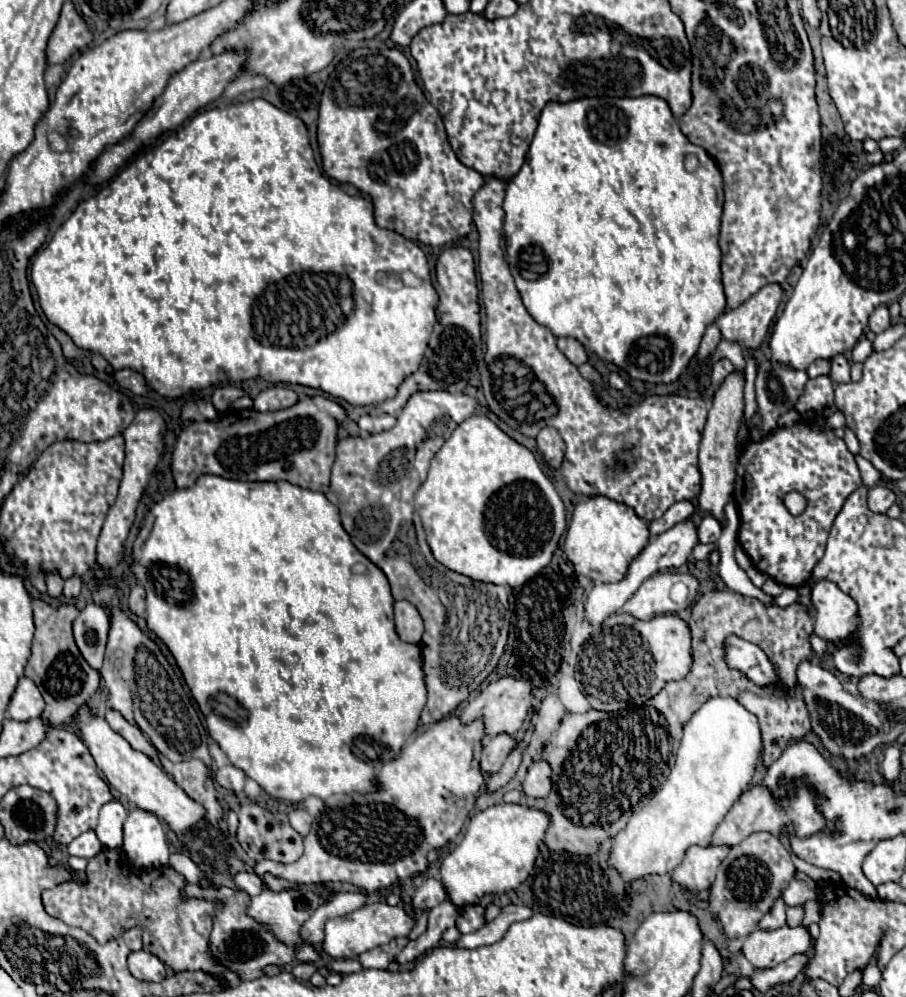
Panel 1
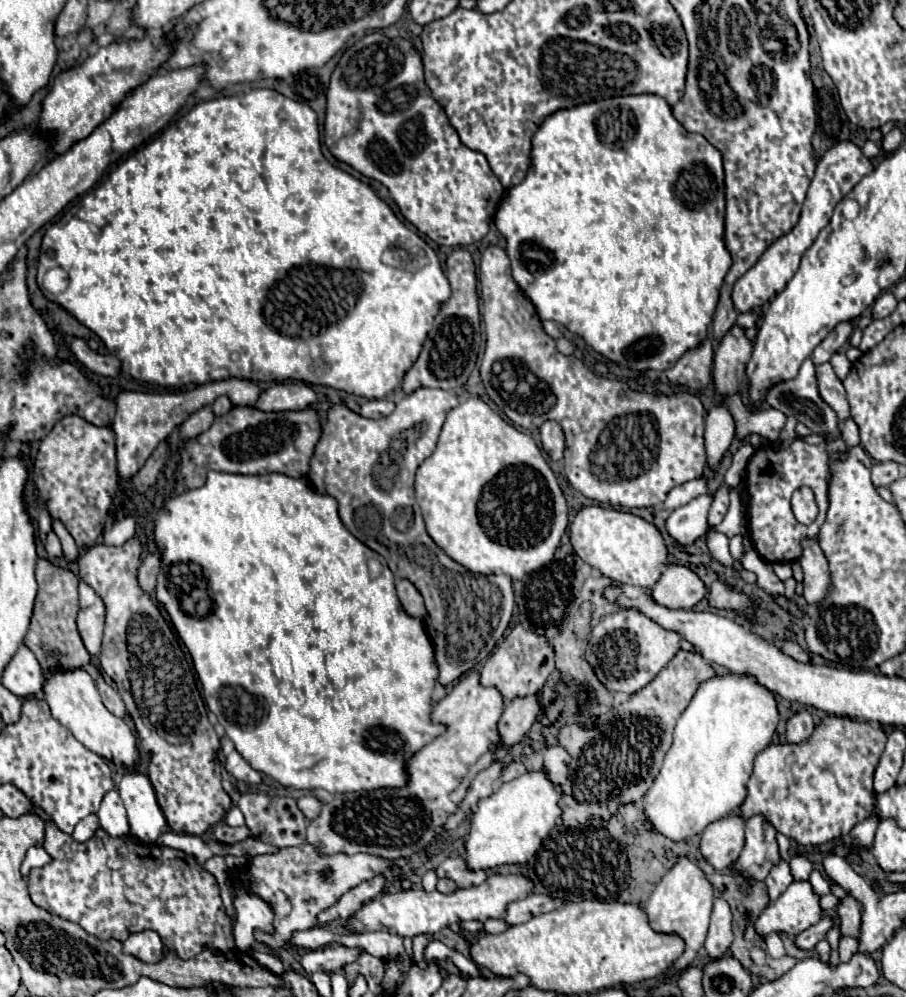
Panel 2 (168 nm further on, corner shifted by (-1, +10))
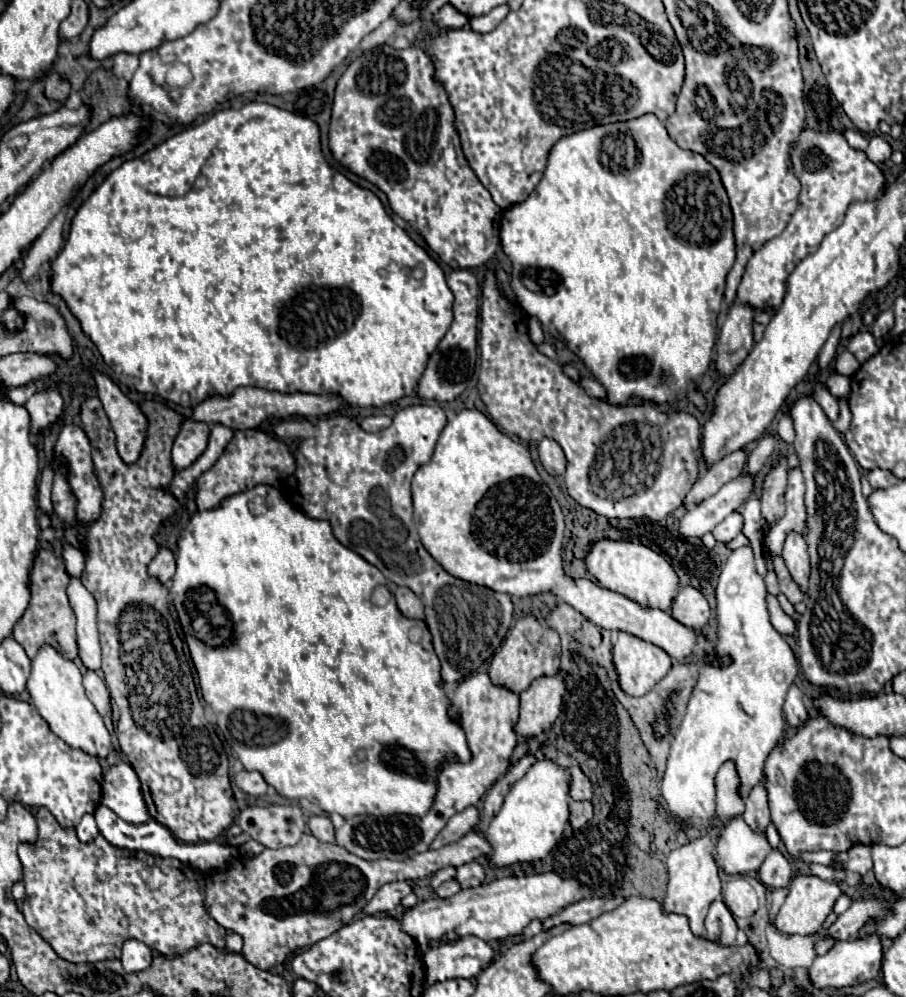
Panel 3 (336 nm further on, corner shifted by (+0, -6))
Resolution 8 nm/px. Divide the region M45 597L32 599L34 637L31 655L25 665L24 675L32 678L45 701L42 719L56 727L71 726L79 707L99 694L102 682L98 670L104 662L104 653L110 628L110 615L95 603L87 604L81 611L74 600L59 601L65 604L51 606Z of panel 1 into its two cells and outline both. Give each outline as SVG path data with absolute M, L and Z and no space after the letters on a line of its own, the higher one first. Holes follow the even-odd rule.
M38 597L32 599L32 610L34 614L34 637L31 645L31 655L25 665L24 675L28 678L32 678L41 691L43 700L45 701L45 709L42 714L42 719L46 723L56 727L71 726L73 716L79 707L88 703L96 694L99 694L99 684L102 688L102 682L99 672L89 666L89 663L85 661L83 655L75 643L74 635L72 631L72 625L74 620L79 617L80 609L75 606L74 600L59 601L65 604L59 604L59 606L51 606L49 602L45 602L45 597Z
M95 603L85 606L74 620L72 631L79 651L94 670L104 662L104 653L110 628L110 615Z

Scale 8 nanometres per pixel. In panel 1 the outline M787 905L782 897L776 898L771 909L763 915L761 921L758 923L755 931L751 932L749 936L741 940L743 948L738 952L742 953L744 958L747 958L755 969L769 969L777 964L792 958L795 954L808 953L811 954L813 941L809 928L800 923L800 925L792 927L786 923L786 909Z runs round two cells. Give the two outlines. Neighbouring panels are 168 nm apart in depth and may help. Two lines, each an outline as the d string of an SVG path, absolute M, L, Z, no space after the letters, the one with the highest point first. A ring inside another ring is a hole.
M782 897L776 898L771 909L763 915L757 927L761 930L776 930L786 924L786 909L787 905Z
M786 923L776 930L761 930L756 927L740 944L743 944L743 948L738 952L742 953L755 969L773 968L795 954L811 954L813 947L809 928L804 923L795 927Z

